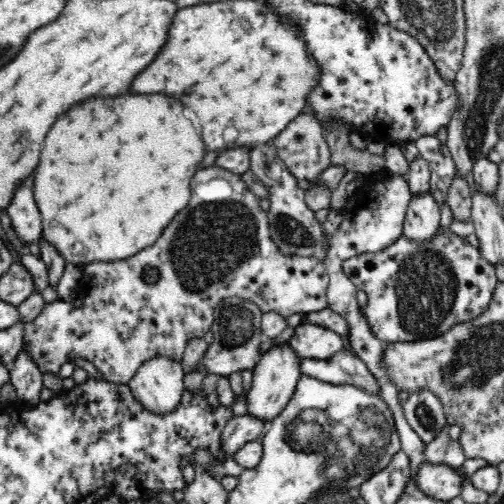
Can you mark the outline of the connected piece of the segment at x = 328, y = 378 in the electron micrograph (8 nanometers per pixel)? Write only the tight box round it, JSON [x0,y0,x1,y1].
[300,350,381,396]

